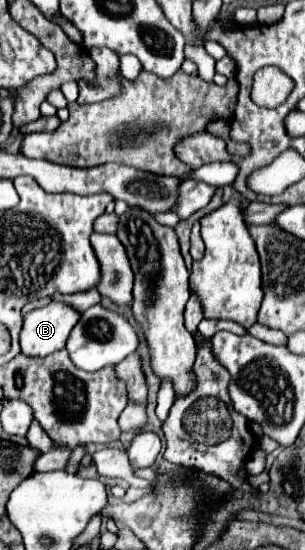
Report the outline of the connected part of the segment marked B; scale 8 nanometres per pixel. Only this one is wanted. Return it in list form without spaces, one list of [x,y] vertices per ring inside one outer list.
[[[50,302],[48,306],[32,310],[26,314],[20,332],[22,352],[28,356],[48,356],[62,350],[78,318],[80,314],[64,302]]]

